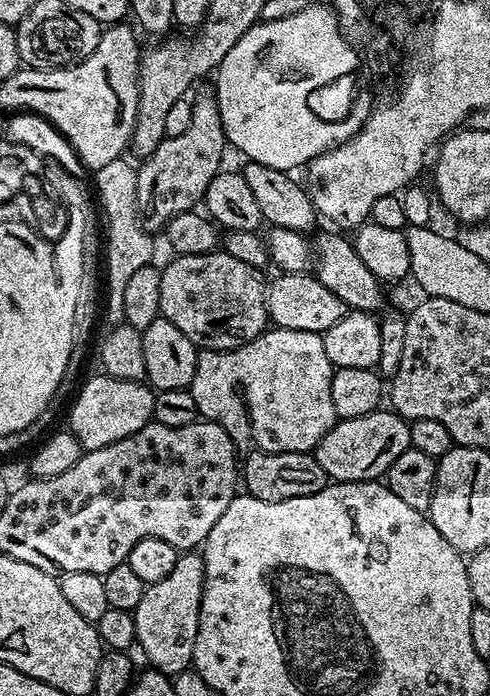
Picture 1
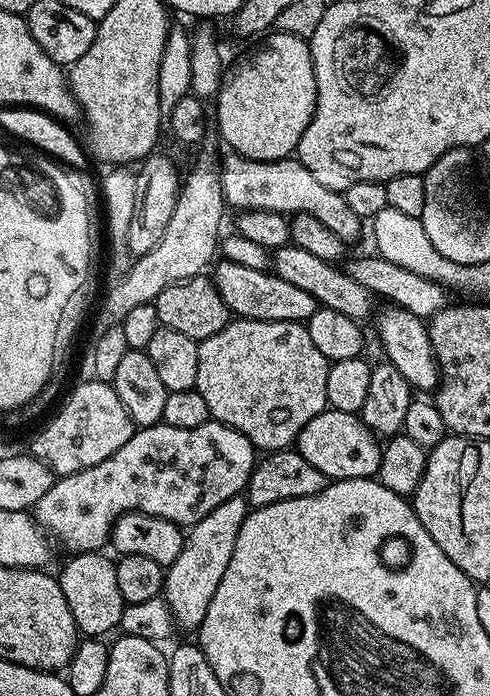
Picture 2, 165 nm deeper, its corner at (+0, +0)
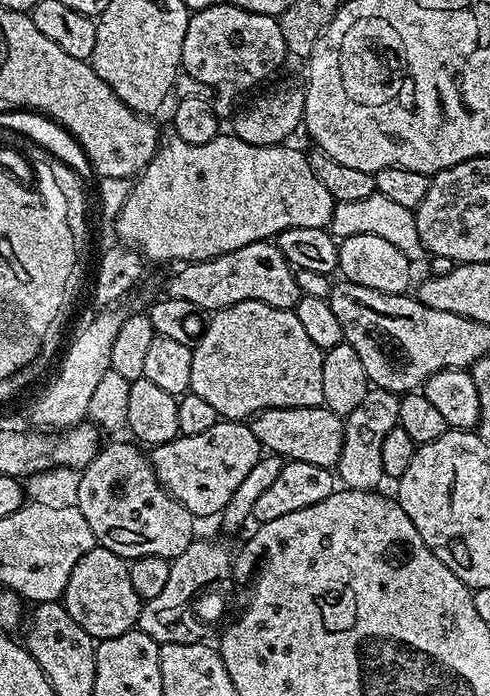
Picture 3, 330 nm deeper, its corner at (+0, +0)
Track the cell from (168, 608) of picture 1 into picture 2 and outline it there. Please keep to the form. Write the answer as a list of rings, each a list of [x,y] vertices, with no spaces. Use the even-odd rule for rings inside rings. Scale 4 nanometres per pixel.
[[[243,495],[231,496],[222,506],[214,506],[206,518],[191,525],[187,529],[182,554],[167,565],[164,573],[164,590],[162,599],[169,608],[173,625],[177,629],[195,633],[200,627],[202,618],[206,618],[206,610],[214,599],[214,590],[218,590],[218,582],[222,582],[222,574],[226,574],[226,565],[234,554],[234,542],[238,542],[238,530],[242,530],[242,522],[248,516],[250,505]]]

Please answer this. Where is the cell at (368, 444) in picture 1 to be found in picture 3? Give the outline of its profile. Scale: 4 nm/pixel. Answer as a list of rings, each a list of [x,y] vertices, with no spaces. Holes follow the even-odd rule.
[[[326,407],[318,408],[268,408],[251,417],[250,427],[258,438],[261,449],[285,461],[310,462],[314,466],[335,469],[342,454],[344,420]]]

